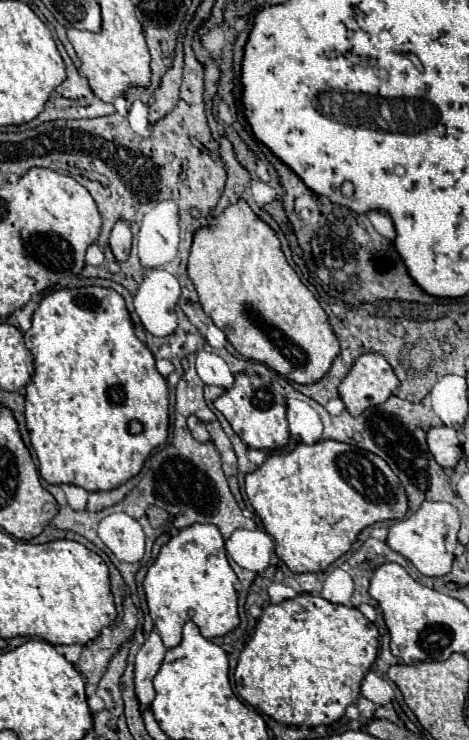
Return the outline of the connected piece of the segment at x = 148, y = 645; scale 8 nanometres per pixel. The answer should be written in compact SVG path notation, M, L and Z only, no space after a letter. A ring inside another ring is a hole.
M153 630L141 650L137 652L137 662L135 662L135 694L141 706L141 712L145 712L151 702L155 700L155 688L153 688L153 678L163 662L165 646L161 642L161 636Z

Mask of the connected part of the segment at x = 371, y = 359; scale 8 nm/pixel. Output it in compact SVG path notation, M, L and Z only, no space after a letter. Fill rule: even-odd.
M363 354L339 384L339 396L347 412L359 416L365 408L383 404L397 386L399 380L381 354Z

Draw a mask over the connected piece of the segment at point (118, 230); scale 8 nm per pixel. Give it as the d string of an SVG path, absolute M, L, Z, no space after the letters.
M117 222L113 226L111 238L109 238L109 246L111 246L111 252L113 252L117 262L125 262L129 258L129 250L131 250L131 230L129 230L129 224Z

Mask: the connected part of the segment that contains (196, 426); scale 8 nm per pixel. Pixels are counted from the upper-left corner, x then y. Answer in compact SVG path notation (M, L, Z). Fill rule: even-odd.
M189 416L189 418L187 418L187 426L189 426L189 430L191 430L191 434L193 434L193 438L195 438L197 442L209 440L209 432L207 432L205 424L203 424L199 418Z

